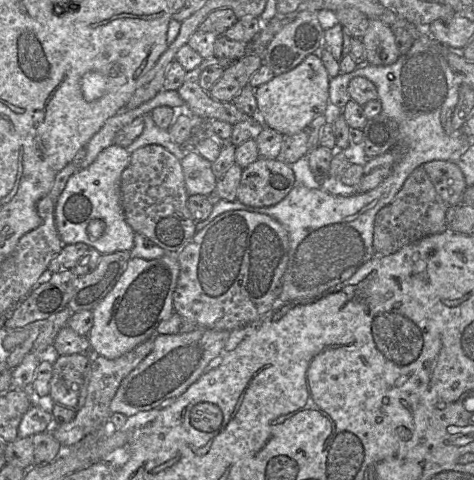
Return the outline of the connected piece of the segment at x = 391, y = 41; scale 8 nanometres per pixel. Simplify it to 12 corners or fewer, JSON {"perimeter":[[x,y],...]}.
{"perimeter":[[371,19],[361,39],[371,65],[401,55],[392,29]]}

